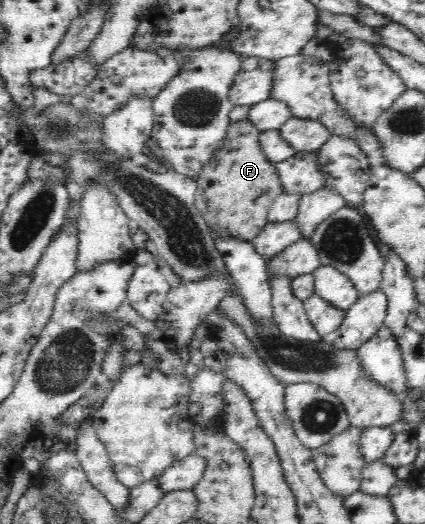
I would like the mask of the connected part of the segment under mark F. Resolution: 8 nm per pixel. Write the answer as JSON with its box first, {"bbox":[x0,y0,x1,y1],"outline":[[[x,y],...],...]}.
{"bbox":[195,117,284,242],"outline":[[[249,117],[232,122],[226,133],[226,142],[215,152],[210,162],[199,174],[195,205],[211,230],[215,230],[220,236],[230,235],[230,237],[252,242],[260,230],[269,223],[268,213],[273,200],[284,192],[276,165],[270,162],[263,153],[260,144],[262,133],[262,130],[256,128],[256,125],[249,121]]]}

